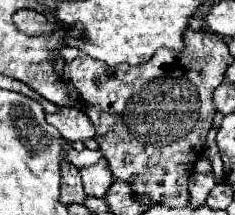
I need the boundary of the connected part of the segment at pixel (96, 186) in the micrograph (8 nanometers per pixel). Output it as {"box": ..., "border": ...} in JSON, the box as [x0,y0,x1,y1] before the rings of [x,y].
{"box":[80,158,114,198],"border":[[[104,158],[98,164],[94,164],[94,166],[80,168],[80,174],[82,174],[84,192],[92,194],[92,196],[98,196],[98,198],[102,198],[106,194],[106,190],[114,182],[112,172],[110,172],[110,168],[108,168],[108,164],[106,164]]]}

